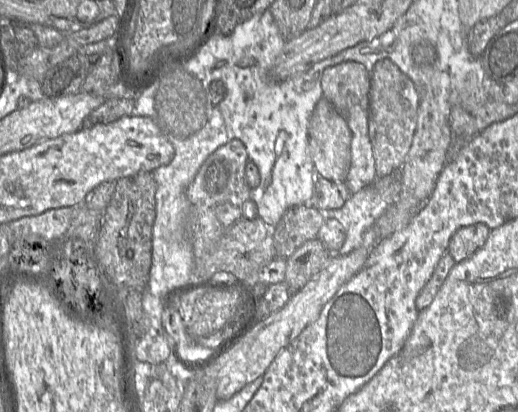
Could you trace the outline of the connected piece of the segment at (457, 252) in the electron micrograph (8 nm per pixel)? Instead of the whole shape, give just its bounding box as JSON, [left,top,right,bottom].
[447,223,490,263]

